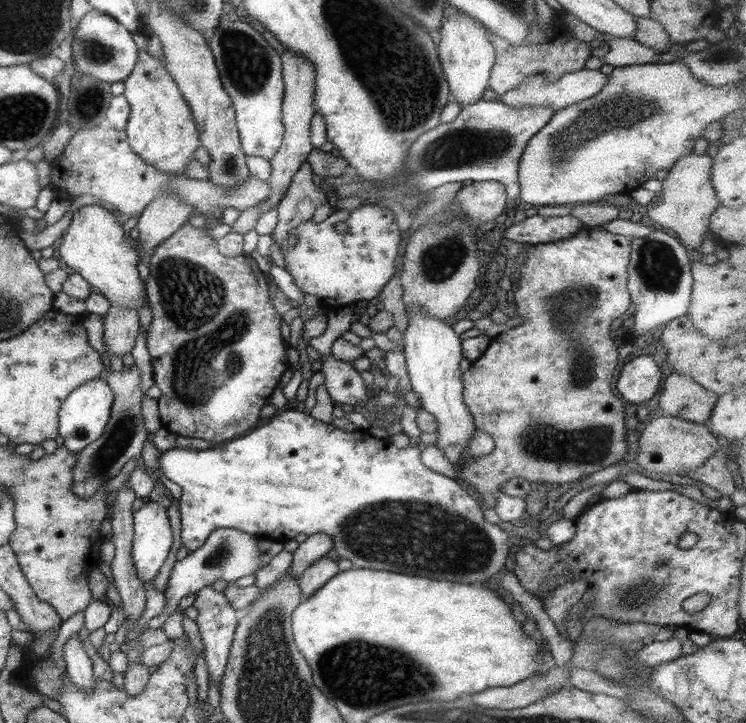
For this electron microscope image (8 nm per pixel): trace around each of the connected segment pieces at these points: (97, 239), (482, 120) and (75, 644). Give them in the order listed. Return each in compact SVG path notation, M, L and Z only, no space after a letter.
M98 202L78 208L71 215L70 224L62 237L58 250L62 261L83 276L94 290L100 291L111 306L137 310L146 297L145 283L141 281L137 269L140 258L134 243L126 238L122 224L110 211Z
M480 99L464 106L454 122L440 123L421 134L409 148L403 162L403 180L415 190L426 195L434 188L448 182L500 182L505 186L507 198L516 199L521 193L519 164L527 142L554 114L549 106L523 106L516 108L498 101Z
M74 633L64 645L67 677L79 690L91 690L95 686L92 660L86 656L79 633Z

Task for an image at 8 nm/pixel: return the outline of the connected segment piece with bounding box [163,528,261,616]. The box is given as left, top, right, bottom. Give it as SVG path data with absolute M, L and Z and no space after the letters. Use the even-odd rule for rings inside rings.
M216 529L205 540L201 551L192 557L180 556L171 571L168 579L168 588L164 592L166 606L164 614L170 616L185 596L198 594L203 588L210 586L216 580L235 582L242 576L250 576L260 569L259 537L236 529Z

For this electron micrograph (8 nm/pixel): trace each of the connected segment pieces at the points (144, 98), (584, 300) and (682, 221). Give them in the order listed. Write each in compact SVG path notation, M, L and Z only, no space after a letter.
M142 49L138 50L137 55L138 58L134 70L124 81L125 91L123 92L131 106L129 120L125 128L129 145L142 160L145 160L156 170L163 173L182 175L188 162L194 158L194 151L198 146L201 146L195 125L196 120L192 117L192 111L190 111L190 107L184 100L178 85L167 71L164 61L152 58L150 54Z
M584 226L582 230L578 231L578 234L571 236L570 238L566 238L564 240L557 240L556 242L549 242L548 244L534 244L528 246L525 252L526 258L525 261L521 264L519 268L519 273L517 274L518 282L514 284L515 288L512 288L515 293L513 299L516 303L516 314L520 318L524 318L524 322L520 324L520 326L516 326L511 330L506 330L503 334L496 336L491 340L486 353L474 363L470 364L469 368L466 372L463 372L463 398L466 406L468 407L468 412L472 415L473 423L476 429L485 430L492 438L495 440L495 448L492 454L488 454L488 456L482 456L482 458L475 458L472 462L464 462L462 464L461 472L458 472L457 480L459 482L465 482L475 488L481 495L482 498L481 506L487 506L488 508L495 508L497 500L499 499L499 495L502 492L502 488L504 488L506 482L508 482L511 478L525 478L528 479L528 482L532 484L536 484L536 482L540 482L540 484L546 484L546 482L550 482L550 486L559 486L561 484L566 484L566 482L576 482L576 480L583 480L584 476L590 476L599 470L607 468L611 465L618 464L618 461L624 459L626 453L628 452L628 441L626 441L626 412L624 412L624 404L620 401L620 398L616 397L616 394L612 392L612 378L614 378L614 372L616 372L616 365L618 364L618 348L613 342L614 336L612 335L612 322L616 320L618 317L622 316L628 308L630 308L631 296L627 289L627 266L629 265L629 256L631 255L631 238L625 237L618 234L610 234L605 230L598 230L596 227L588 227Z
M694 152L681 156L669 170L668 177L662 181L662 191L659 199L649 208L650 220L660 226L671 228L678 234L684 246L690 246L692 252L699 253L700 243L706 238L710 229L712 213L721 202L712 184L713 158L707 153L703 155Z

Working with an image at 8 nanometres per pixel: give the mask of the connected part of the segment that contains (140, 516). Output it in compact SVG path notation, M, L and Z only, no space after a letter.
M146 501L145 505L133 514L135 533L133 536L132 556L134 566L140 580L143 582L154 580L164 560L168 558L168 552L172 548L174 534L170 527L167 508L156 501Z

